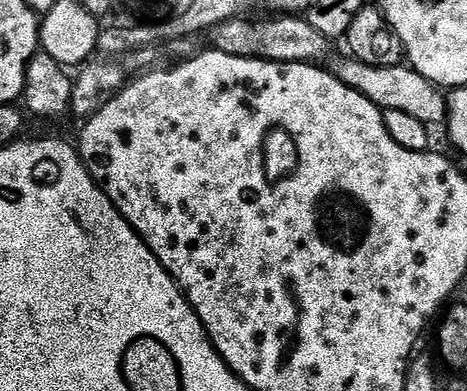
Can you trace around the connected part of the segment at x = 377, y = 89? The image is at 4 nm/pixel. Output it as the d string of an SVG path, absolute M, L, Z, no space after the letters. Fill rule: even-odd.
M336 57L331 60L332 74L338 77L338 81L342 81L342 85L362 93L362 97L370 100L374 106L380 108L381 112L397 110L427 125L443 124L447 120L448 100L445 92L435 83L426 81L426 77L422 77L422 73L418 73L410 65L375 67L351 57L343 58Z

